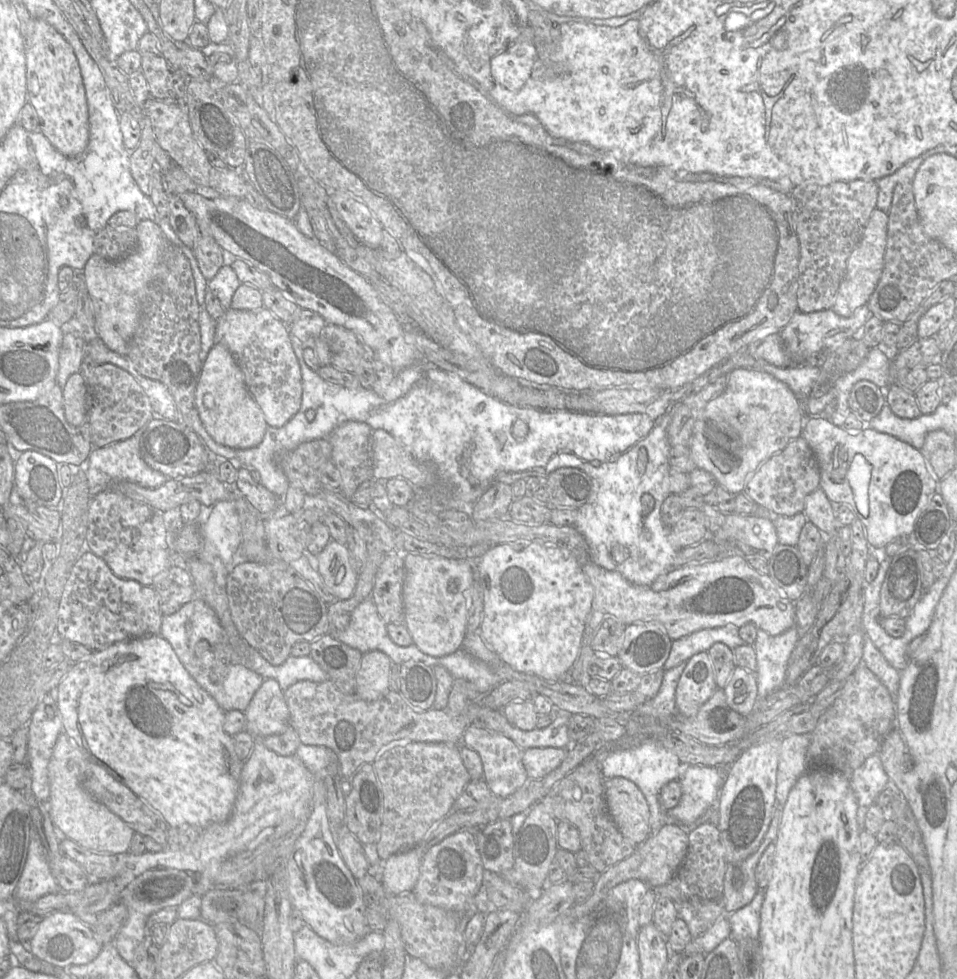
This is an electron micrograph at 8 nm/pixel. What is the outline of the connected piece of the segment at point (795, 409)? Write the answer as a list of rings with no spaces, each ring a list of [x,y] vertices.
[[[735,369],[728,374],[725,390],[718,397],[708,402],[695,422],[690,451],[697,468],[711,473],[722,486],[734,495],[742,490],[750,476],[770,459],[784,449],[787,444],[802,436],[805,416],[802,415],[800,400],[783,382],[773,376],[752,369]]]

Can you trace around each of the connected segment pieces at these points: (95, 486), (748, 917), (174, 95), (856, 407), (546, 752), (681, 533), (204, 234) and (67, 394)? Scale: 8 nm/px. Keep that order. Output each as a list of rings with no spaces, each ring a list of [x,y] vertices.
[[[143,428],[131,437],[114,442],[108,446],[94,448],[88,457],[87,482],[90,497],[107,489],[120,481],[131,481],[147,488],[157,488],[163,485],[169,477],[151,468],[141,457],[140,439]]]
[[[760,889],[749,904],[731,914],[725,914],[731,926],[731,936],[735,941],[746,938],[758,939],[764,896],[764,890]]]
[[[140,52],[141,70],[147,80],[150,96],[168,104],[186,108],[188,77],[174,68],[162,55]]]
[[[861,380],[851,389],[848,406],[858,419],[868,423],[886,404],[888,389],[881,389],[871,381]]]
[[[528,748],[523,751],[522,763],[529,779],[539,779],[557,768],[567,756],[568,748]]]
[[[685,509],[670,528],[669,541],[677,549],[695,545],[709,536],[705,517],[700,509]]]
[[[196,223],[197,237],[193,247],[199,269],[206,280],[210,281],[224,265],[224,250],[216,242],[206,227]]]
[[[72,374],[63,387],[63,405],[65,418],[72,426],[79,426],[87,421],[88,388],[84,376]]]

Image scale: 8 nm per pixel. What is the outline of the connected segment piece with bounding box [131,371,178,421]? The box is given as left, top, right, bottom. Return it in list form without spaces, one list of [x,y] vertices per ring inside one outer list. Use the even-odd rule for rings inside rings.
[[[138,371],[131,373],[131,375],[149,397],[154,415],[167,420],[177,421],[178,411],[175,399],[168,387],[158,380],[140,375]]]

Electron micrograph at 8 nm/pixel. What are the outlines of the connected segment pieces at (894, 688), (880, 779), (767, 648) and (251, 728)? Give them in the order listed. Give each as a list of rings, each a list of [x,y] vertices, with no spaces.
[[[864,635],[862,662],[888,689],[892,700],[896,702],[900,686],[900,672],[891,666],[871,639]]]
[[[879,754],[868,757],[864,763],[850,775],[850,786],[856,797],[857,822],[860,829],[864,829],[866,813],[880,792],[889,784],[890,779],[886,774]]]
[[[792,626],[785,632],[771,636],[757,628],[753,647],[756,652],[757,698],[765,698],[784,684],[789,657],[799,639],[799,631]]]
[[[272,678],[263,680],[244,714],[245,731],[253,737],[282,734],[290,726],[284,691]]]

